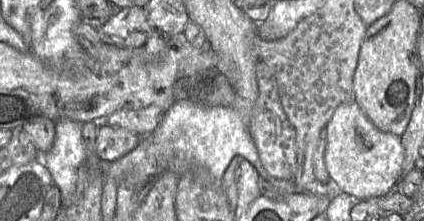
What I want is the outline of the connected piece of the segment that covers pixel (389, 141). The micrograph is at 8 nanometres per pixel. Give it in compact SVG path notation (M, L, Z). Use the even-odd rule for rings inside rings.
M355 101L338 106L326 130L325 165L330 178L343 192L363 201L386 196L395 190L405 158L399 136L378 129Z

